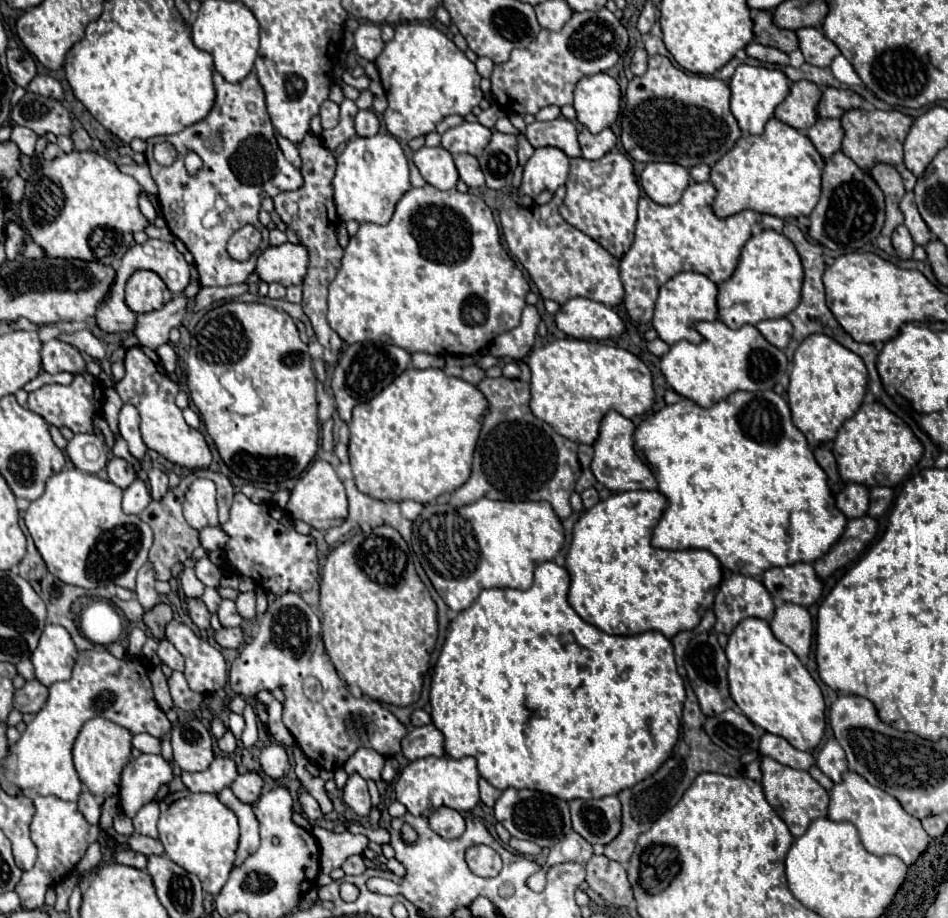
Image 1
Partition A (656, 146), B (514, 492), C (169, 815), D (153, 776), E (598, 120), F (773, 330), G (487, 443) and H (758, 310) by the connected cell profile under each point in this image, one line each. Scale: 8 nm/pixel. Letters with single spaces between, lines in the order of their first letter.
A
B G
C
D
E
F
H

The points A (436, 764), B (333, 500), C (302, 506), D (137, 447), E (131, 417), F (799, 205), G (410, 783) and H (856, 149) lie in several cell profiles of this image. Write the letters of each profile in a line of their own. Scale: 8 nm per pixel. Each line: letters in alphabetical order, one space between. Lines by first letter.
A G
B C
D E
F
H

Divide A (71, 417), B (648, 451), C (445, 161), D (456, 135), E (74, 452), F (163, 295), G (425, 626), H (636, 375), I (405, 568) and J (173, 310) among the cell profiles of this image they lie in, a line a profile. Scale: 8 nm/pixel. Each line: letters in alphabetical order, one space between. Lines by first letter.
A
B
C
D
E
F
G I
H
J

